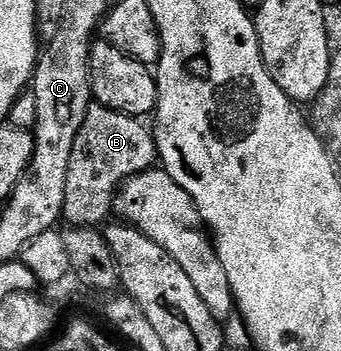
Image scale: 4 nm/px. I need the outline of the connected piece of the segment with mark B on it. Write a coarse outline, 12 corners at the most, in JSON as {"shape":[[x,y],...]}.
{"shape":[[91,103],[62,220],[98,228],[126,180],[155,167],[141,119]]}

